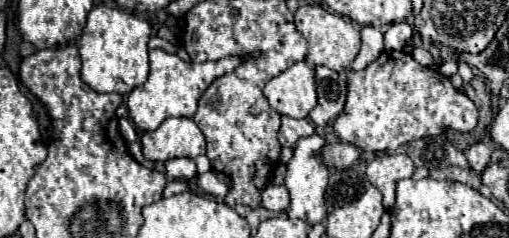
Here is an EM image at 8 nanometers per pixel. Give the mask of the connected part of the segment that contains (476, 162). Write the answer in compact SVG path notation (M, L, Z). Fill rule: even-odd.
M477 142L473 144L471 148L465 150L465 156L469 160L469 166L475 170L475 172L483 172L485 166L489 164L489 158L491 158L491 148L483 142Z

